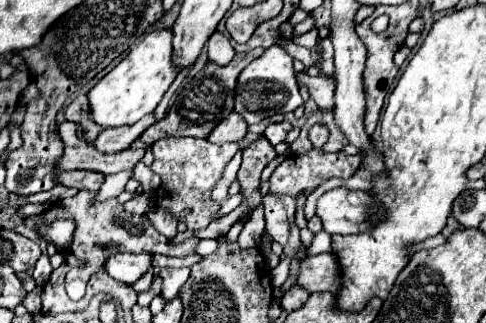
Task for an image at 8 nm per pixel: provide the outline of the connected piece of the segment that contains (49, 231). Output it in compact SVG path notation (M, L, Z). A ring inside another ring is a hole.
M35 215L35 229L41 239L55 245L59 253L67 253L71 249L71 239L75 231L75 221L69 219L57 219L53 223L47 223L43 217Z

